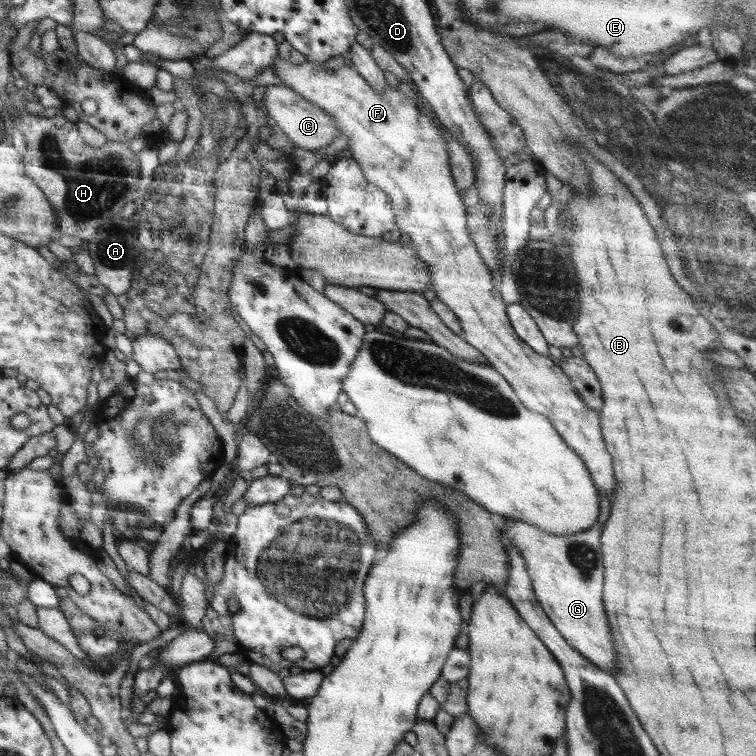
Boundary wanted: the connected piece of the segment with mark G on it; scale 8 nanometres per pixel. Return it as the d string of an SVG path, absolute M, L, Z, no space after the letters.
M599 491L596 525L572 535L552 535L522 520L507 517L500 536L514 545L525 560L537 601L564 640L582 656L610 674L616 673L617 654L603 603L604 565L601 549L602 528L610 517L611 502Z

